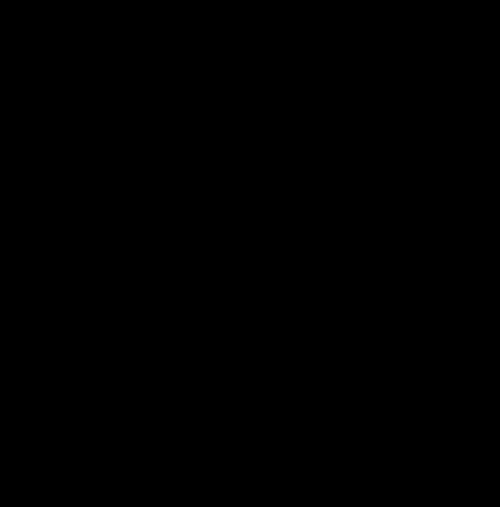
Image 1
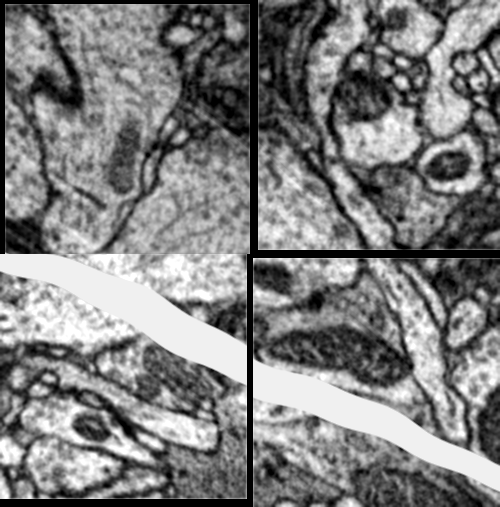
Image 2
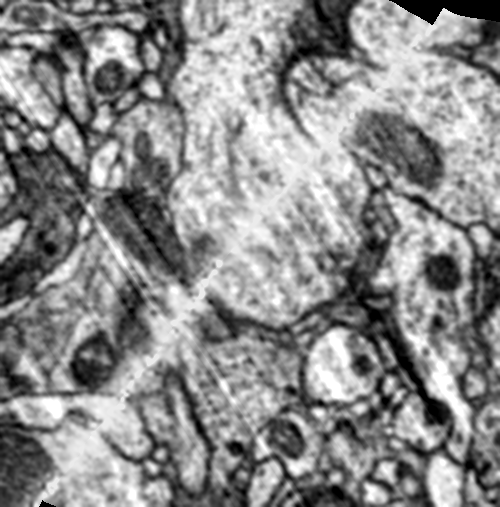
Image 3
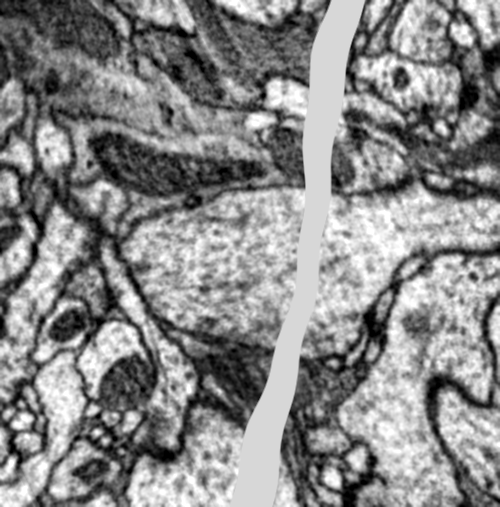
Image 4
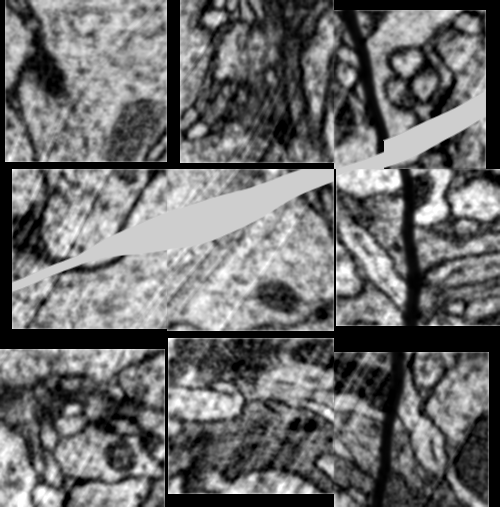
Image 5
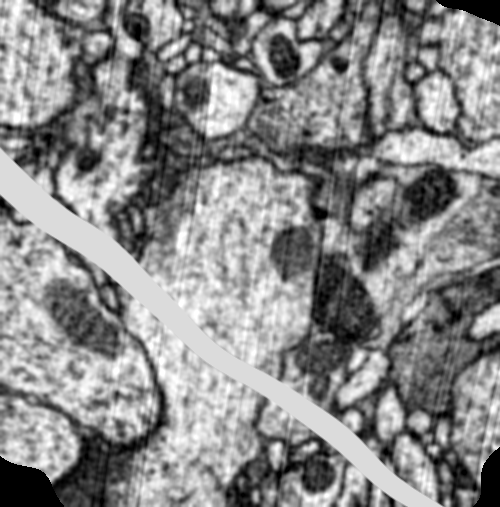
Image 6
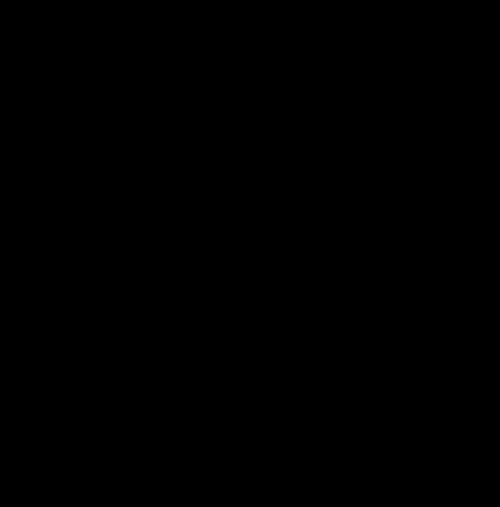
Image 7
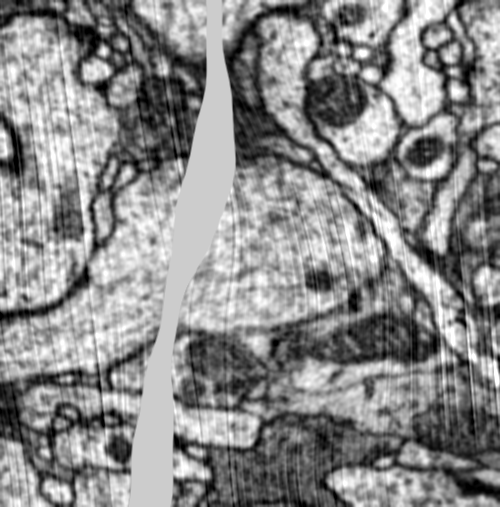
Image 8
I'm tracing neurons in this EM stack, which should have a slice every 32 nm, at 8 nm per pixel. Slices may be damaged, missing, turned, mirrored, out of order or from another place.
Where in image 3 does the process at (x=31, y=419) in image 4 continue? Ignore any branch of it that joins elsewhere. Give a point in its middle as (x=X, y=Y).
(x=373, y=494)

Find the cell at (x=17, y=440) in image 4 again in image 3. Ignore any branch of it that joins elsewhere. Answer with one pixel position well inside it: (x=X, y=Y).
(x=387, y=472)

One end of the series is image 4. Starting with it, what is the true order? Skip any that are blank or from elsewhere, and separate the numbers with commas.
4, 8, 2, 5, 6, 3

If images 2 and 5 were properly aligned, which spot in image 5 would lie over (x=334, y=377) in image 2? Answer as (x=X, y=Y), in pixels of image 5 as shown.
(x=347, y=401)

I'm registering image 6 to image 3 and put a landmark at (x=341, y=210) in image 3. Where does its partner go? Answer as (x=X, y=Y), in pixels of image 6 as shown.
(x=167, y=251)

